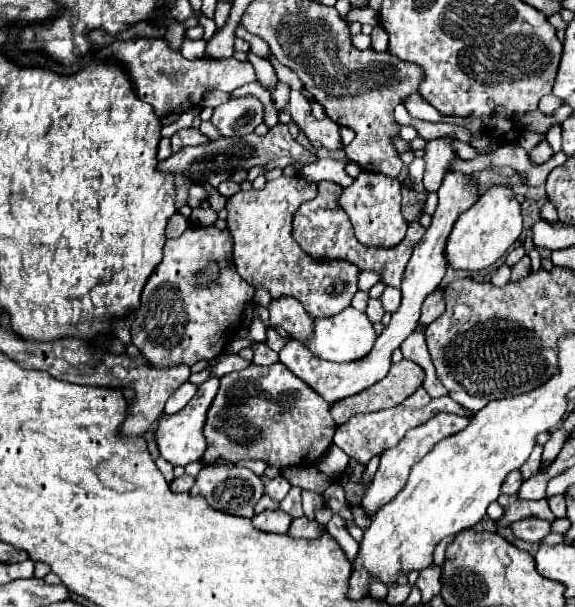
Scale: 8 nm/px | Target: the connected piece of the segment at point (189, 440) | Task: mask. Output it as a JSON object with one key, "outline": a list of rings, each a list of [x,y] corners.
{"outline":[[[210,378],[206,380],[196,396],[188,402],[188,406],[184,410],[180,410],[178,414],[172,414],[172,416],[164,416],[158,424],[158,430],[156,430],[156,444],[158,444],[158,450],[162,454],[164,460],[168,460],[172,466],[186,466],[190,462],[200,462],[202,456],[204,456],[204,450],[206,450],[206,438],[204,438],[204,422],[206,422],[206,412],[216,396],[216,390],[218,390],[218,378]]]}

